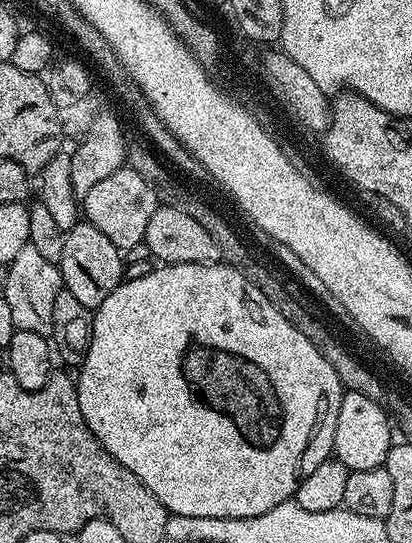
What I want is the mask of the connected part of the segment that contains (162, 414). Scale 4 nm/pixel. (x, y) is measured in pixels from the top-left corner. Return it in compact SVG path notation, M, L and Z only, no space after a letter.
M224 261L159 265L145 277L120 283L113 293L109 293L109 297L105 297L105 301L101 301L99 307L94 308L93 314L93 337L83 358L83 366L77 371L79 404L85 425L89 425L103 448L121 465L125 465L125 469L129 469L129 473L133 473L133 477L137 477L171 515L240 519L269 513L269 509L288 502L294 496L299 480L305 474L303 458L310 447L315 463L332 458L343 385L312 342L299 333L238 268Z

